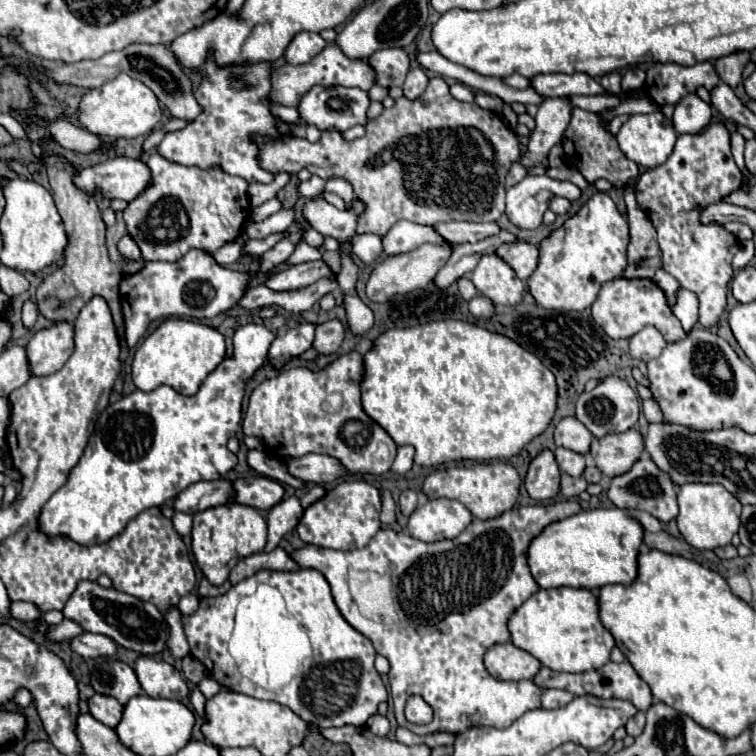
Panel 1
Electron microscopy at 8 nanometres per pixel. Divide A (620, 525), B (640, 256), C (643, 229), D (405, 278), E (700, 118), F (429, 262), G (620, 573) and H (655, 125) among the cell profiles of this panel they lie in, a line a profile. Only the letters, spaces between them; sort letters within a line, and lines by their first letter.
A G
B C
D F
E
H

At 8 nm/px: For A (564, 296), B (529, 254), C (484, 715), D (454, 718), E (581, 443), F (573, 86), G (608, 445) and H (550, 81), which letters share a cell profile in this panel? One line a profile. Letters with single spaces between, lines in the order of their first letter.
A
B
C D
E
F H
G

